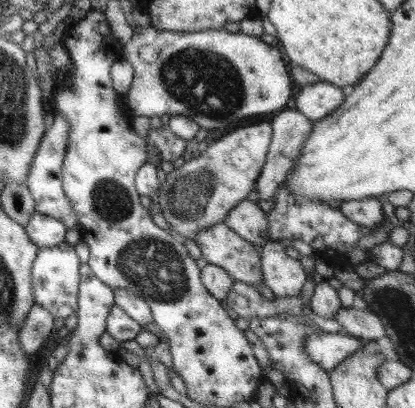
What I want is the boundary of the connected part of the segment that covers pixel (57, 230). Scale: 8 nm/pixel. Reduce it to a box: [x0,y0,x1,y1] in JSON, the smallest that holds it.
[23,211,66,248]

